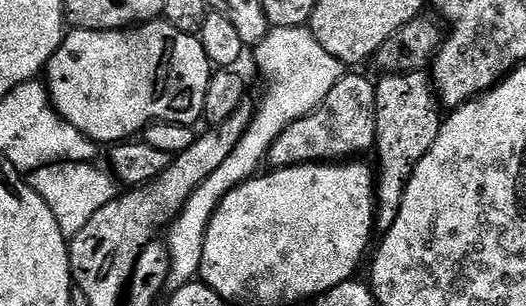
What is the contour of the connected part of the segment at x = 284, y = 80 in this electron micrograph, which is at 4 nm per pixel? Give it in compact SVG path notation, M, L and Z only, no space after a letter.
M302 26L271 27L268 35L256 43L254 53L256 66L268 87L264 90L264 99L259 99L250 128L242 136L242 140L238 140L238 148L234 148L226 161L215 172L210 172L206 180L202 180L198 189L188 197L188 203L180 209L180 215L167 227L166 245L168 257L172 259L168 286L172 290L182 288L199 275L206 232L220 201L235 186L241 186L253 177L261 169L260 165L265 165L270 144L274 144L274 140L278 140L278 136L282 136L282 132L286 132L286 128L290 128L294 120L302 120L302 116L313 114L322 100L330 96L330 88L334 88L334 84L338 84L338 80L346 73L344 63L330 56L330 52L326 52L326 48L318 44L311 29Z

